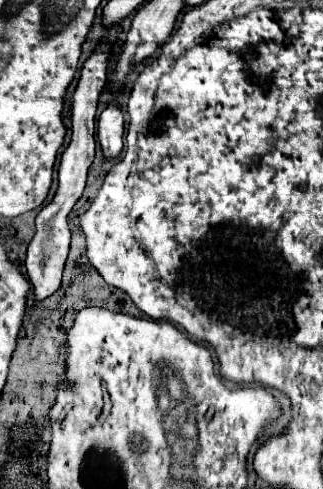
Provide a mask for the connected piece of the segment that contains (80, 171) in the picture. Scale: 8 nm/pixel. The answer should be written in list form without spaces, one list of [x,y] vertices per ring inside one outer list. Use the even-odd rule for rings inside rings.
[[[121,26],[111,28],[105,34],[101,46],[95,50],[95,54],[89,56],[89,60],[85,62],[85,66],[81,70],[81,78],[79,78],[77,90],[73,94],[73,116],[71,116],[73,118],[73,134],[71,134],[71,142],[65,148],[65,152],[61,156],[61,164],[59,164],[59,186],[57,186],[53,200],[49,200],[39,210],[39,214],[35,218],[37,232],[35,232],[33,240],[29,242],[25,268],[27,268],[27,280],[33,288],[33,298],[37,302],[45,300],[47,296],[51,296],[61,286],[61,274],[63,274],[63,266],[65,266],[65,260],[67,260],[67,252],[69,252],[69,240],[71,240],[67,216],[69,216],[71,208],[75,206],[75,202],[83,194],[87,170],[89,170],[89,166],[95,158],[95,138],[93,138],[95,136],[95,110],[97,110],[99,94],[101,94],[101,90],[107,82],[107,58],[109,58],[107,42],[113,42],[117,38],[119,30],[121,30]]]

